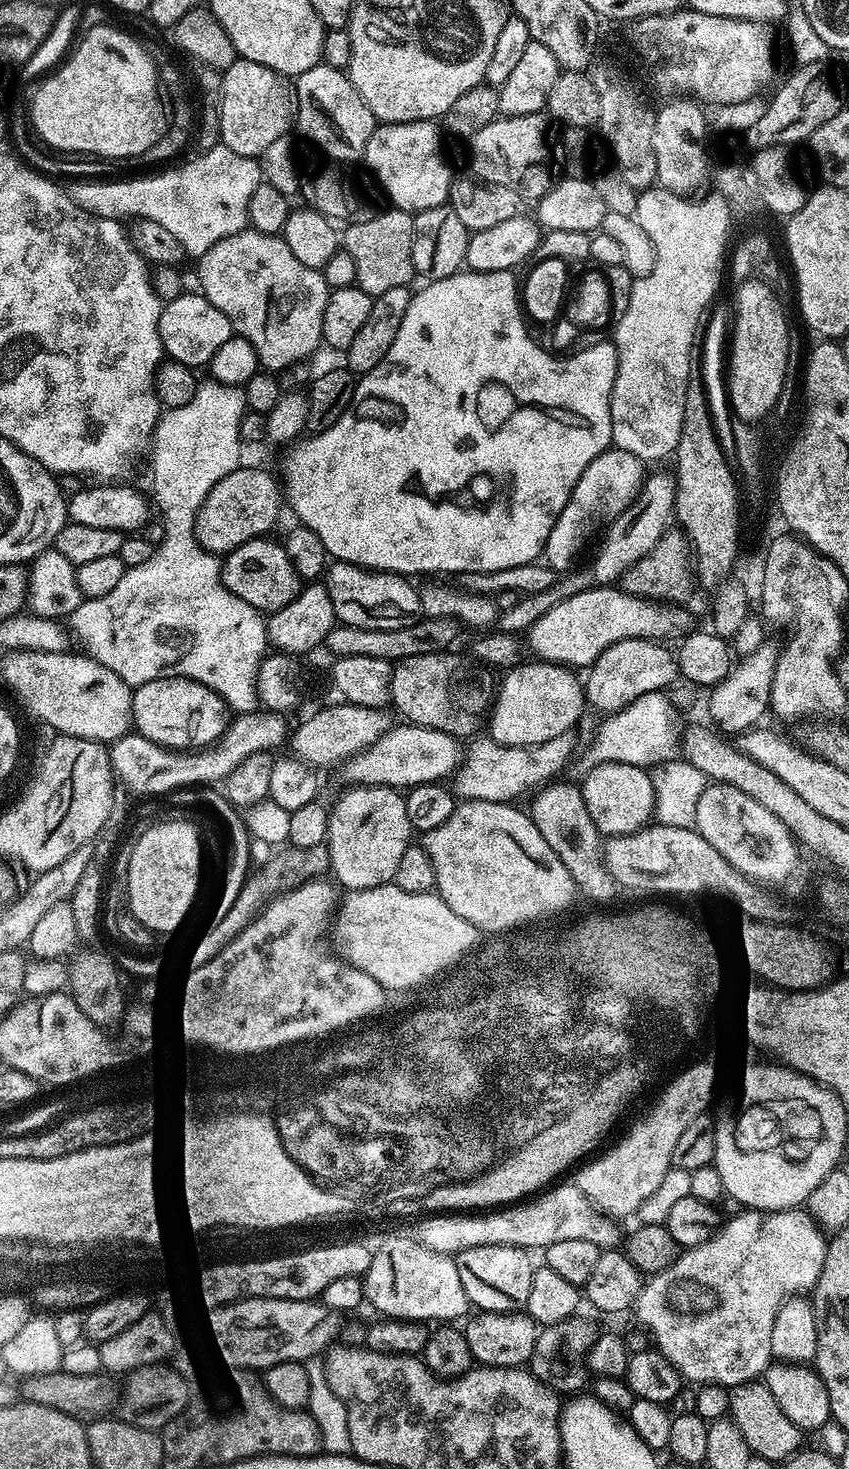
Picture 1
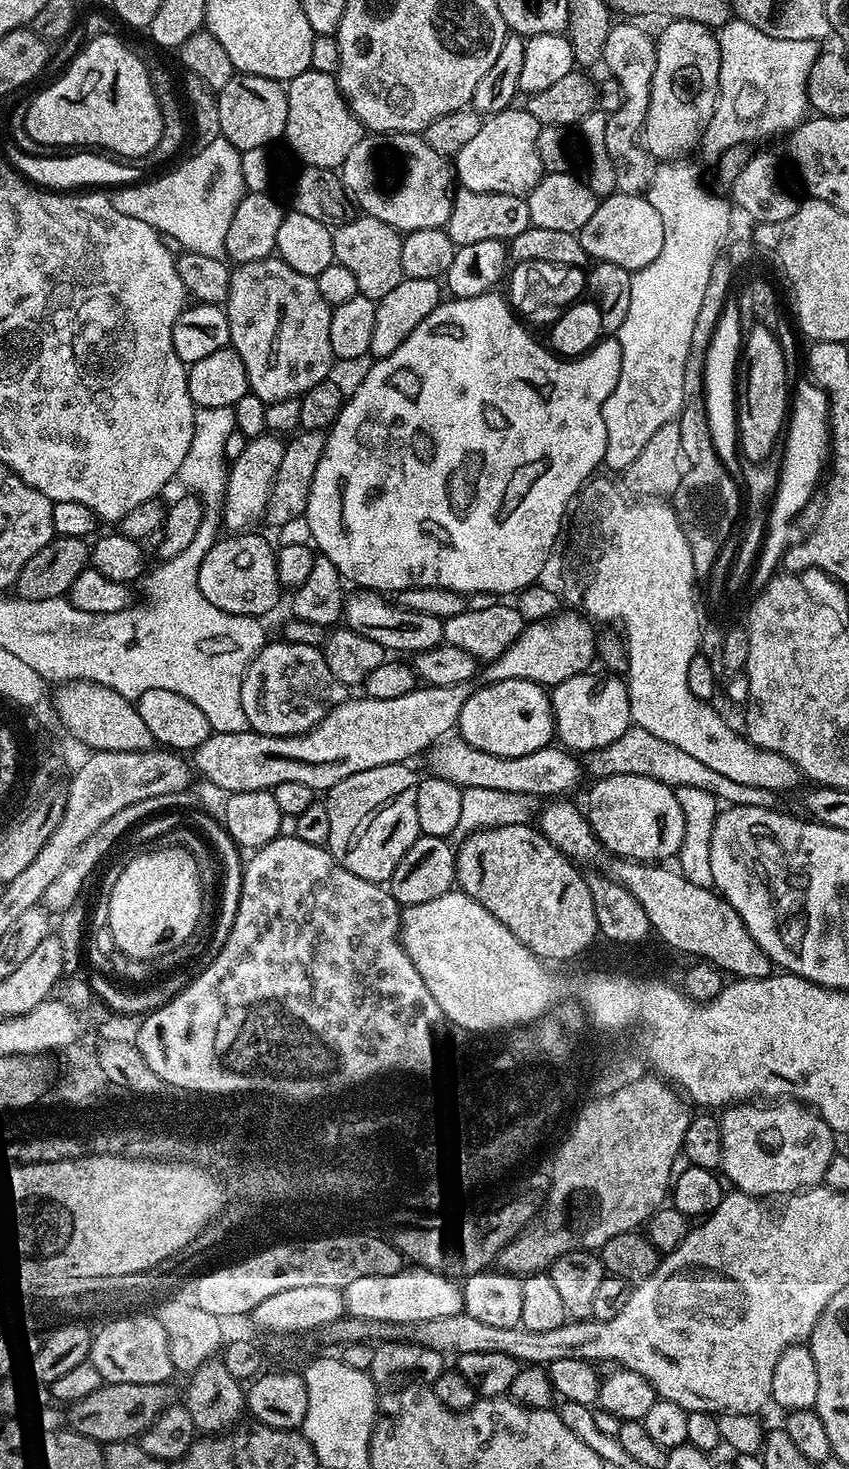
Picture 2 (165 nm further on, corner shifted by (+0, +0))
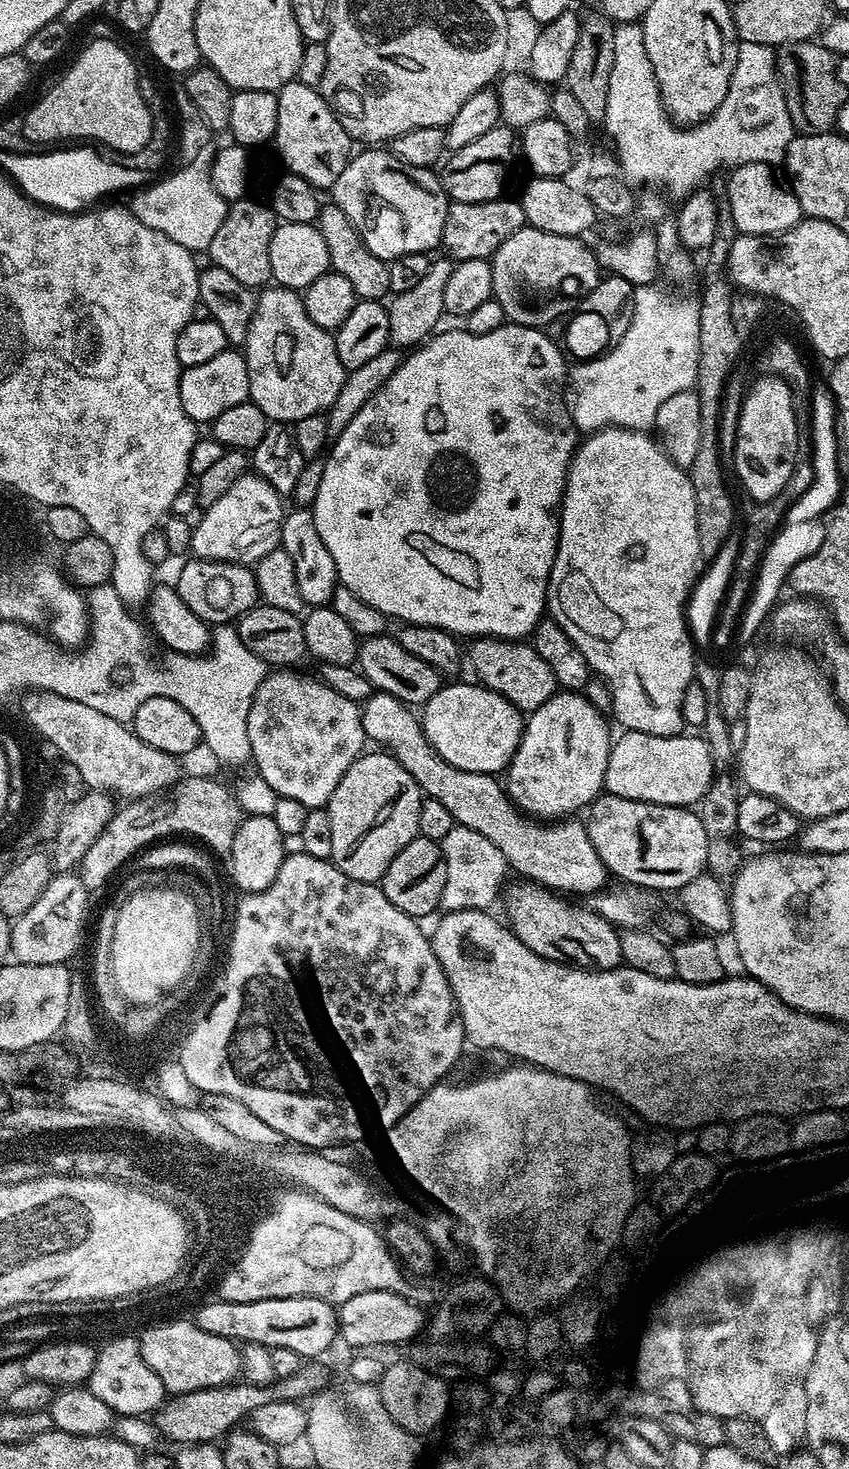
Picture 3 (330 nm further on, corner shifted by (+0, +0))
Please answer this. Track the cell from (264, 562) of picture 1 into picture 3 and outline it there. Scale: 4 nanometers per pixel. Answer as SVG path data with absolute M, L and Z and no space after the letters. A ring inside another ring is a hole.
M188 558L183 563L180 573L174 579L176 593L182 598L182 602L186 602L186 606L190 606L190 610L194 610L194 614L198 614L198 618L207 620L209 625L227 625L258 604L258 582L255 571L249 565L199 558Z

